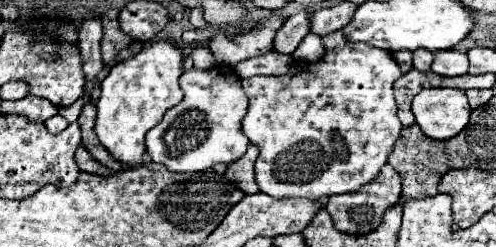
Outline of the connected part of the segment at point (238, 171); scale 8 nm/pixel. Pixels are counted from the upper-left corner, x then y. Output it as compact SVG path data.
M250 143L244 157L230 163L228 169L226 169L226 177L248 195L258 191L258 185L254 181L254 161L256 161L256 157L258 157L258 147Z

